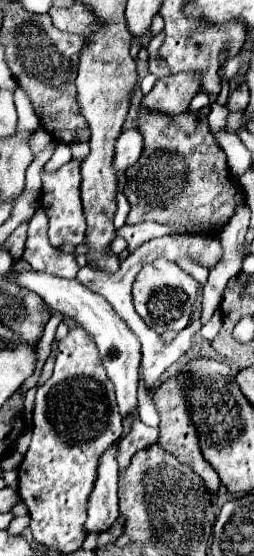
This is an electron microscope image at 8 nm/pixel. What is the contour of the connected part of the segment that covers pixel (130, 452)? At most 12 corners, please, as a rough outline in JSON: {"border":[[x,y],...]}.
{"border":[[135,417],[131,431],[117,451],[119,471],[139,449],[151,447],[159,437]]}

